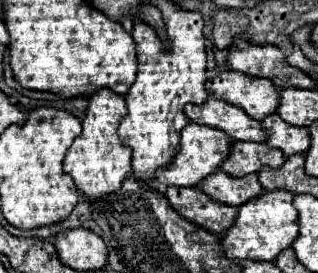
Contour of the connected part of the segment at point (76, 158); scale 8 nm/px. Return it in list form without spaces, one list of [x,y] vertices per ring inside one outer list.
[[[105,88],[95,92],[89,98],[89,108],[87,108],[87,114],[83,120],[83,132],[73,142],[73,146],[69,148],[69,152],[65,156],[65,162],[63,162],[65,174],[69,174],[73,178],[79,192],[83,192],[85,196],[89,196],[93,200],[119,190],[131,170],[131,150],[129,150],[129,146],[123,146],[123,142],[117,134],[117,128],[119,128],[121,120],[125,118],[125,114],[127,114],[127,106],[121,96],[117,96]]]

